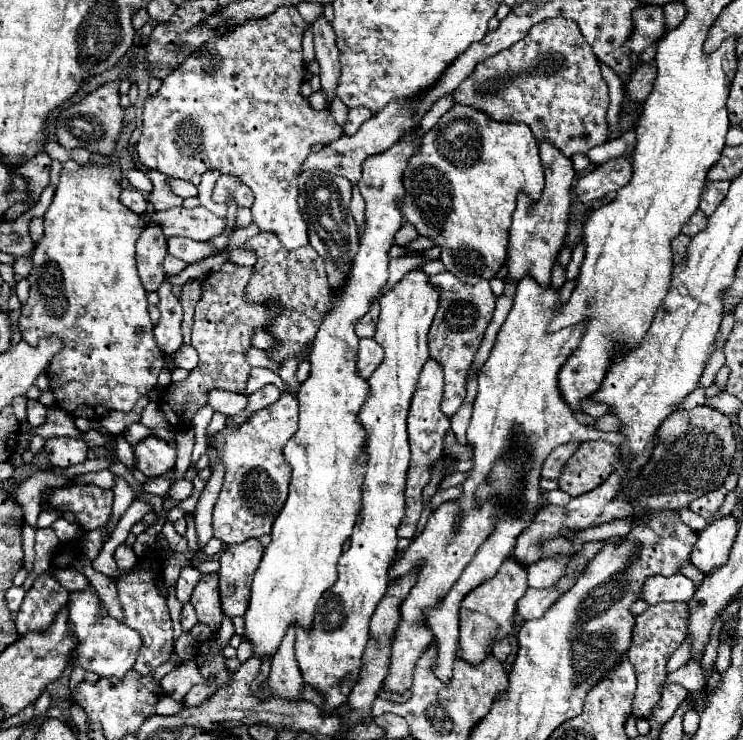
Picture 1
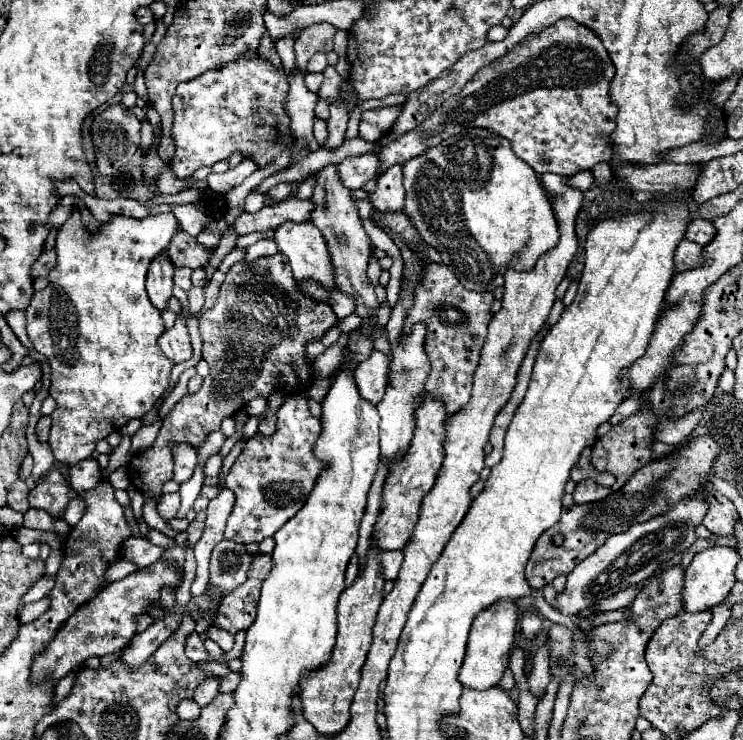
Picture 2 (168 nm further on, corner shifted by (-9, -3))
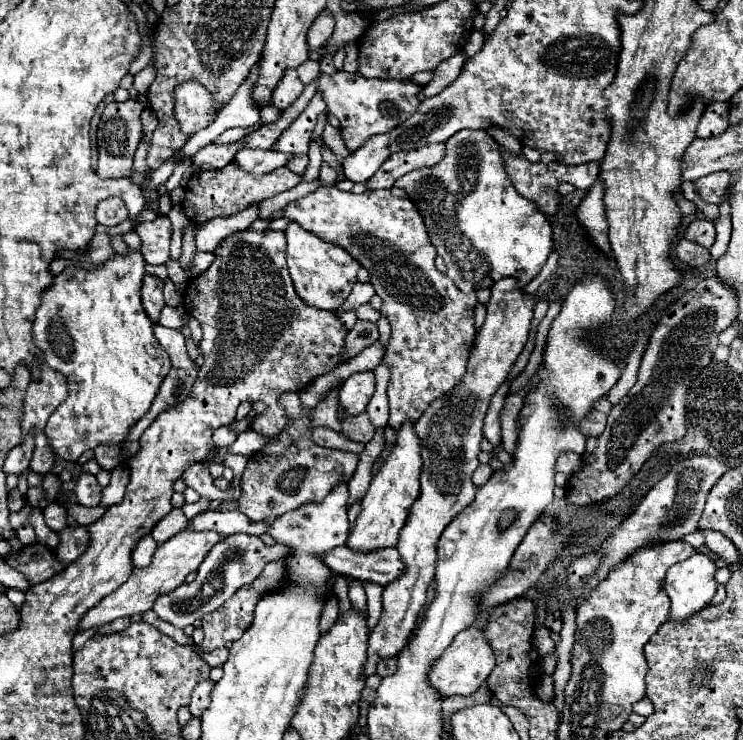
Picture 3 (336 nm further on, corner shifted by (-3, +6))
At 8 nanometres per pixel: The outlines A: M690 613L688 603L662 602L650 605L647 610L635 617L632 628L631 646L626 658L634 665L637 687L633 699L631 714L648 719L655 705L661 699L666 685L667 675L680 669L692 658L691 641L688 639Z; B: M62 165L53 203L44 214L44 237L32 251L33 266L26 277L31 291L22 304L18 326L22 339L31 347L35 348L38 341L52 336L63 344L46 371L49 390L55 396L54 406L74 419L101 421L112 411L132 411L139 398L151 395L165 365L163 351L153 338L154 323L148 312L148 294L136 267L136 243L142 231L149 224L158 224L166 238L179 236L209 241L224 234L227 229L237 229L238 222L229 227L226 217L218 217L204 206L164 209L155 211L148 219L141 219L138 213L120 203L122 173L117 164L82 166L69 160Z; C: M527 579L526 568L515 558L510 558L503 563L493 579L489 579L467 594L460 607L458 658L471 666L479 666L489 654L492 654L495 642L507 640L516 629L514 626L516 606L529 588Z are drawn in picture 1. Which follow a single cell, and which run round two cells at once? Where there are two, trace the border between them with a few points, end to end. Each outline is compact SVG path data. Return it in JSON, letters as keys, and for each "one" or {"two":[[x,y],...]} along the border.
{"A":{"two":[[687,638],[673,651],[666,661],[664,668],[668,673]]},"B":"one","C":"one"}

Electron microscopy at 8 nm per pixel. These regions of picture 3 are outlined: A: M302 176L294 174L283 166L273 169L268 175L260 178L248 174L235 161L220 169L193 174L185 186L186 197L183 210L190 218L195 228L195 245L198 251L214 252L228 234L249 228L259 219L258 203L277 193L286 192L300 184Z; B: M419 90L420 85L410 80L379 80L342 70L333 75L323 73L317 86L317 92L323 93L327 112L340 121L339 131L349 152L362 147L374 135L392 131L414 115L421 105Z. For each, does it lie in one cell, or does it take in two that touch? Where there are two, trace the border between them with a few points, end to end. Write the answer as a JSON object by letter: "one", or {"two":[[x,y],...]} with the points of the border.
{"A":{"two":[[257,204],[248,206],[243,211],[233,215],[215,217],[202,224],[193,224]]},"B":"one"}

